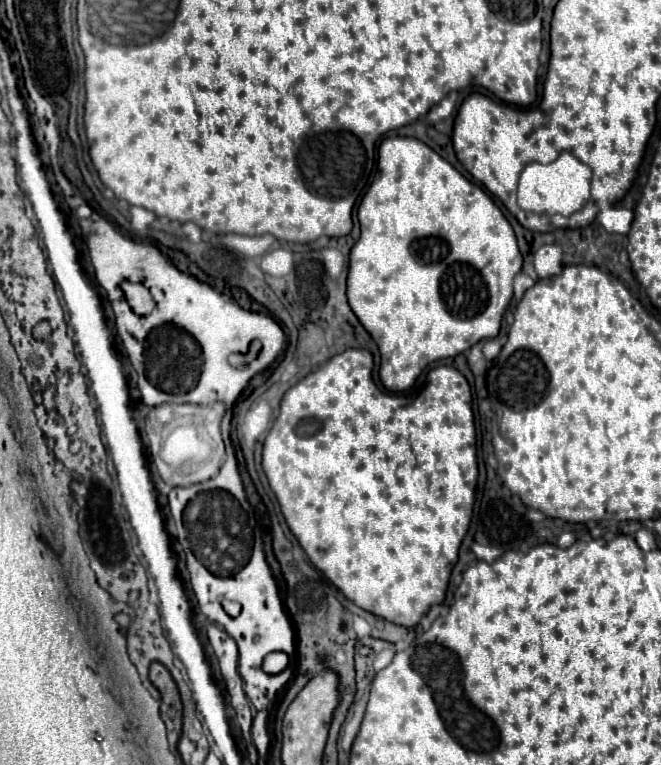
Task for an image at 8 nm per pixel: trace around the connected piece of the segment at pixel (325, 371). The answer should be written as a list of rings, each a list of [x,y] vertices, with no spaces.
[[[346,349],[344,353],[332,357],[324,363],[316,373],[306,375],[294,387],[290,387],[280,403],[280,415],[274,421],[262,451],[262,467],[268,477],[268,483],[278,499],[282,501],[282,515],[310,557],[310,561],[358,607],[370,611],[390,623],[402,627],[416,627],[420,619],[430,611],[432,605],[438,605],[446,597],[448,579],[452,573],[452,565],[458,561],[458,549],[462,539],[468,533],[468,525],[472,519],[474,507],[474,489],[478,479],[478,461],[476,461],[476,427],[472,413],[472,391],[466,377],[454,367],[434,367],[428,371],[426,387],[416,395],[416,399],[406,405],[400,403],[400,397],[384,393],[372,381],[374,359],[368,349]]]

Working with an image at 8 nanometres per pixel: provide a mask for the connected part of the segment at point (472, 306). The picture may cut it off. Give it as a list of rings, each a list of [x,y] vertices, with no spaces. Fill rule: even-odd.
[[[386,137],[380,143],[378,149],[378,177],[362,197],[362,203],[358,207],[358,221],[362,235],[352,247],[350,253],[350,271],[348,271],[348,303],[354,311],[354,315],[360,319],[364,329],[372,335],[372,339],[378,343],[380,349],[380,381],[388,391],[406,391],[414,385],[418,375],[434,361],[456,357],[476,345],[482,339],[492,339],[500,331],[502,315],[512,299],[512,279],[522,270],[522,254],[516,245],[516,235],[508,223],[508,219],[502,215],[498,205],[490,199],[486,191],[482,191],[480,185],[470,183],[466,177],[462,177],[448,161],[444,161],[438,153],[434,153],[428,145],[414,137]]]

